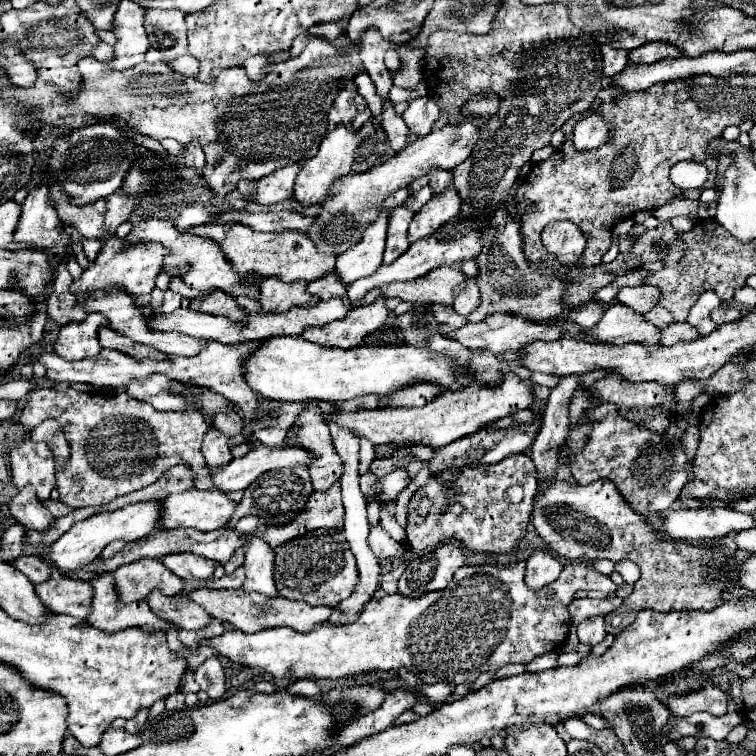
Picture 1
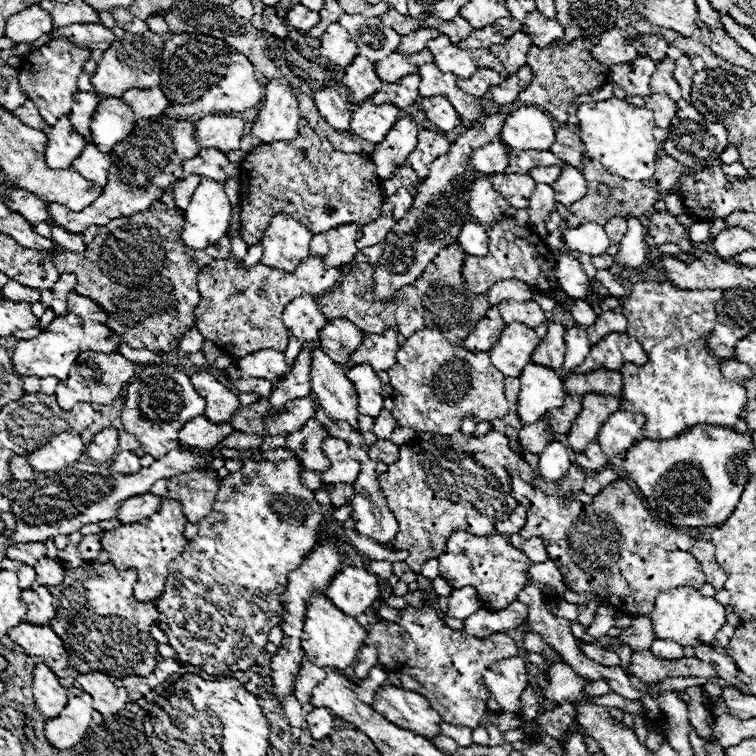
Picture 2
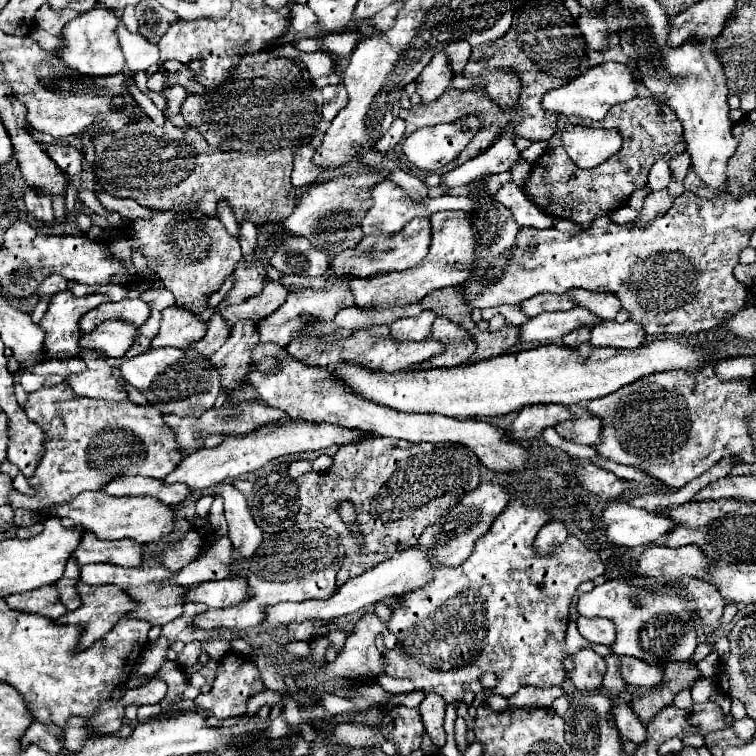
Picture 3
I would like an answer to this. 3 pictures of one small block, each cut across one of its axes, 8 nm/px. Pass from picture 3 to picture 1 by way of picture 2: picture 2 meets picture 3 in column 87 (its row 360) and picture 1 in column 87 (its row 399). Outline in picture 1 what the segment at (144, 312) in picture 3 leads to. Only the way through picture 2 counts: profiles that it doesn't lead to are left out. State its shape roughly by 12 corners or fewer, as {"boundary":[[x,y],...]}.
{"boundary":[[106,316],[62,326],[54,352],[66,360],[98,354],[98,328]]}

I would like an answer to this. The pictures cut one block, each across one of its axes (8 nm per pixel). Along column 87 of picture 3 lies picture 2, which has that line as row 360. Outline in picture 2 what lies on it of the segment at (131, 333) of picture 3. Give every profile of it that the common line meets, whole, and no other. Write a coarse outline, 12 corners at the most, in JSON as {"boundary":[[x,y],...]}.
{"boundary":[[346,318],[320,330],[322,350],[338,364],[360,346],[362,332]]}

